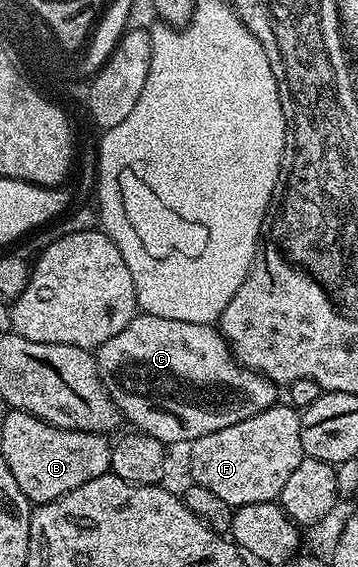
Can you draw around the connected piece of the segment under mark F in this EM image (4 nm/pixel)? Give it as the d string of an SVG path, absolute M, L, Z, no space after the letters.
M277 402L262 414L254 414L254 418L246 418L242 422L234 422L234 426L226 426L226 430L214 430L214 434L206 434L192 443L192 470L197 485L216 495L222 502L233 509L243 504L266 504L279 497L282 486L290 479L290 474L298 470L298 462L306 459L302 450L302 434L300 433L300 412L284 402Z

